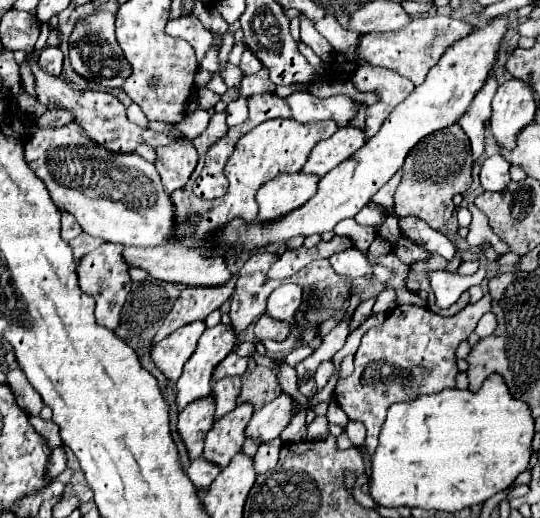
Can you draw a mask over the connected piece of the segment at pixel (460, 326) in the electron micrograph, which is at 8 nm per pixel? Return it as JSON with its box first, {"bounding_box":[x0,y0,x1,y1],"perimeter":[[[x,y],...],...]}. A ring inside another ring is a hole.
{"bounding_box":[333,294,491,456],"perimeter":[[[485,294],[477,304],[465,306],[459,314],[451,318],[433,314],[423,306],[401,304],[395,306],[379,326],[371,328],[363,336],[361,346],[355,354],[355,370],[351,376],[341,378],[337,382],[333,396],[351,422],[365,424],[367,428],[365,444],[369,456],[377,448],[377,436],[385,422],[387,408],[391,404],[413,400],[419,394],[435,394],[441,392],[443,388],[455,388],[455,376],[459,372],[455,350],[463,340],[469,338],[479,318],[489,310],[491,310],[489,294]],[[409,368],[415,368],[415,372],[409,372]],[[409,384],[415,384],[415,388],[407,390],[405,386]]]}

